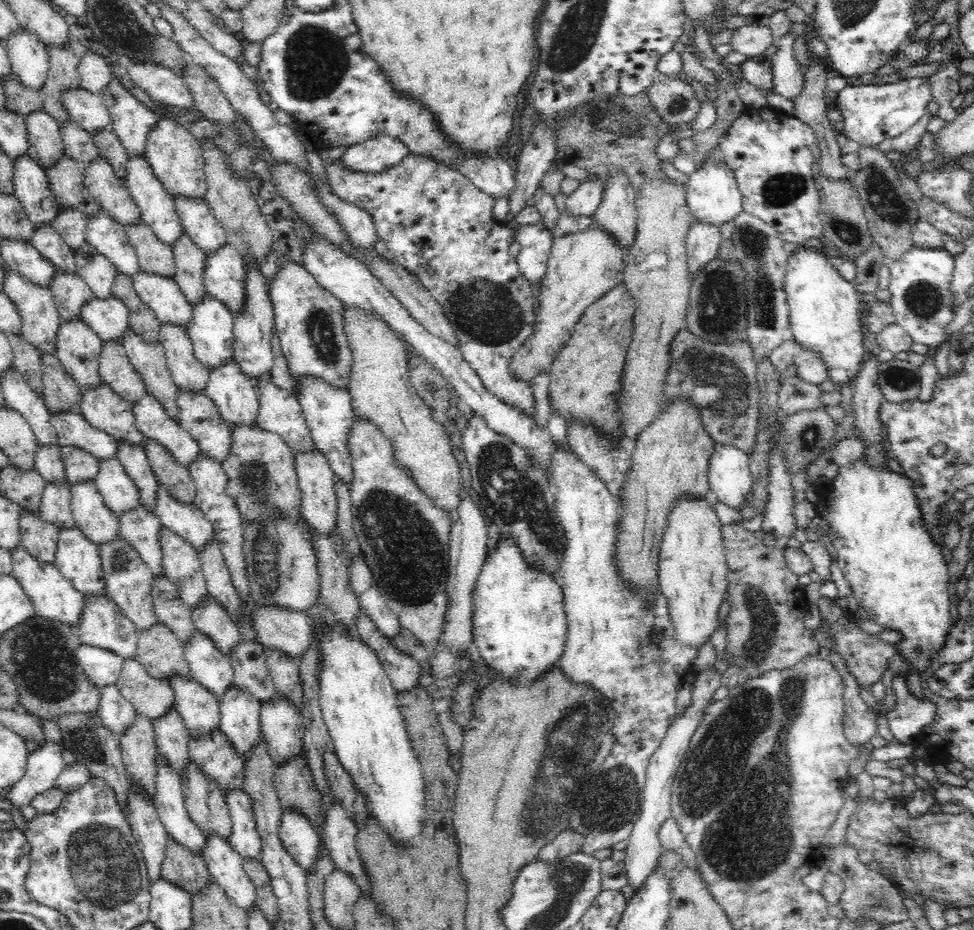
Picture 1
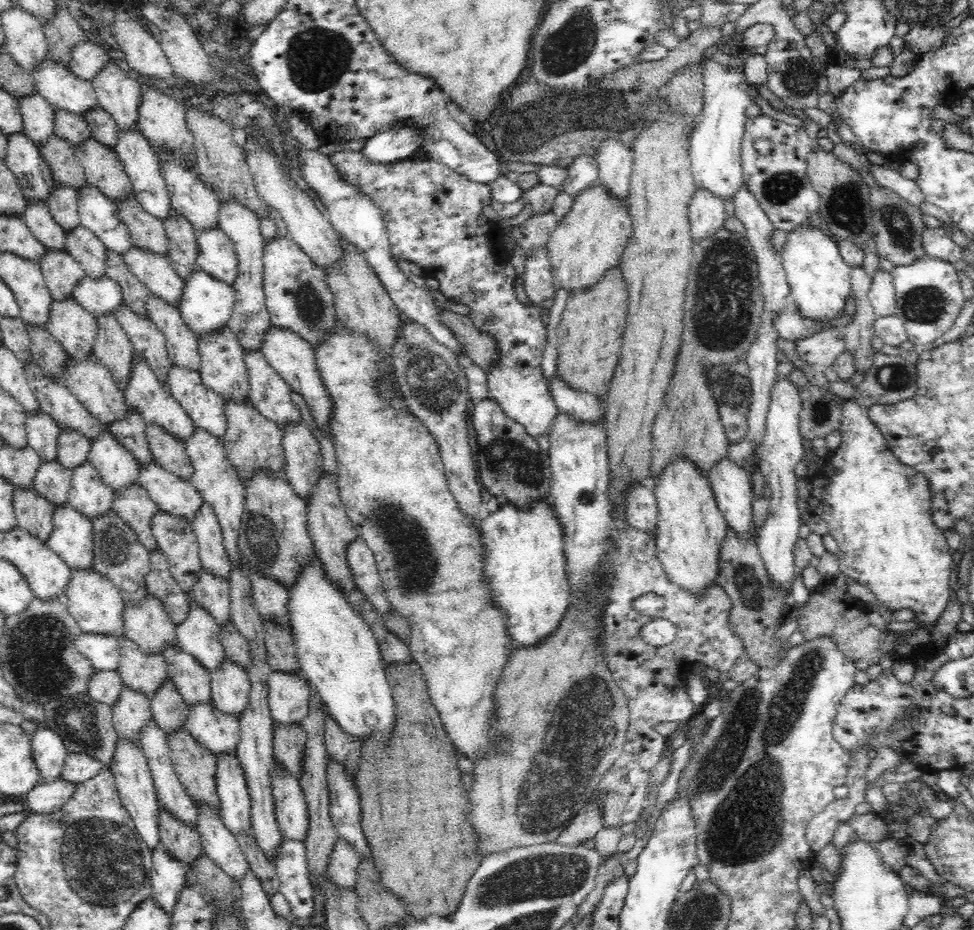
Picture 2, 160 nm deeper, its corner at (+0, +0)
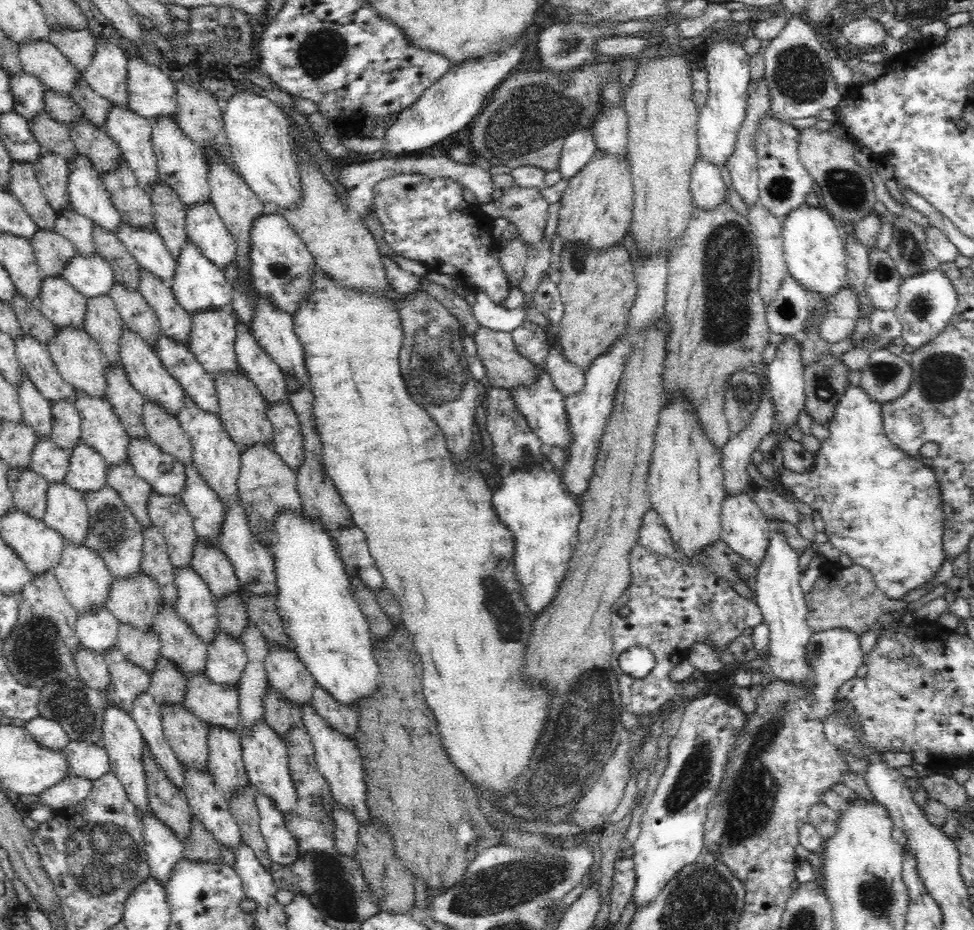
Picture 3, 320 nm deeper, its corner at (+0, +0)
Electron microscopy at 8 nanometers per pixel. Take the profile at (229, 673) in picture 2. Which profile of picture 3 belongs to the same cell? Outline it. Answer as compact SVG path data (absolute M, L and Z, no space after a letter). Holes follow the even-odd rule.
M220 630L207 644L206 675L218 685L239 685L239 678L247 664L243 642Z

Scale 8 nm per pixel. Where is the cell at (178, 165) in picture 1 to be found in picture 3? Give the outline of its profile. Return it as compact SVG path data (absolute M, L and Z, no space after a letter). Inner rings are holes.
M130 54L128 60L128 107L142 118L155 121L162 116L175 118L178 111L177 88L166 74L142 56Z

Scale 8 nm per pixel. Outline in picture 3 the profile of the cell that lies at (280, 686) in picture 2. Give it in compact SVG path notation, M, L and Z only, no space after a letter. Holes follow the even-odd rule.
M267 641L268 656L264 662L270 685L288 701L302 708L312 700L316 679L302 663L293 648Z

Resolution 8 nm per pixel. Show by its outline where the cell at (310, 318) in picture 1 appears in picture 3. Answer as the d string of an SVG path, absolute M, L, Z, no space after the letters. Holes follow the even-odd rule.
M281 212L262 213L255 218L249 235L251 238L249 259L253 285L264 297L272 301L272 305L294 316L295 310L299 309L299 304L303 303L313 291L311 276L316 264L312 252Z

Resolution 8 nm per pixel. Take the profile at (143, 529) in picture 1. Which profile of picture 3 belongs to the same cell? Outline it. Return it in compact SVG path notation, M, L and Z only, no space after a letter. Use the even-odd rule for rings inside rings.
M129 460L107 467L107 483L120 495L144 530L153 525L147 503L153 491L152 485L136 474Z

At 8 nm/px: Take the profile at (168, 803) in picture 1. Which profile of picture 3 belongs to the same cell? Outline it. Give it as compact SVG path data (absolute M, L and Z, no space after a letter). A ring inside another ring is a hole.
M147 690L134 699L131 717L139 726L142 738L148 743L150 753L156 759L156 763L160 765L160 770L164 771L166 777L176 787L183 790L183 766L163 731L163 716L160 705L154 701L154 697Z

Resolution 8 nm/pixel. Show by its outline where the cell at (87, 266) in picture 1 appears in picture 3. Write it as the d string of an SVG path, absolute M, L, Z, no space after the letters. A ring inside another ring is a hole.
M72 205L66 206L60 214L57 214L55 231L68 239L74 245L77 254L84 257L91 257L97 252L93 243L92 229L91 220L77 213Z

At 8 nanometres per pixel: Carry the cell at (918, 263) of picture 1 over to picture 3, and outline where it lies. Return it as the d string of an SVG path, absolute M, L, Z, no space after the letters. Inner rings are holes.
M939 268L924 270L922 274L902 277L899 301L895 313L902 324L901 336L908 346L920 348L938 336L950 322L957 307L958 295L947 276Z

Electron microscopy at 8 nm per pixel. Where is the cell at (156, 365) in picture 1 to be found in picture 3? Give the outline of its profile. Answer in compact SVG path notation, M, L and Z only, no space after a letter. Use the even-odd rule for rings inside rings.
M118 281L110 287L108 295L112 297L125 326L139 334L148 345L157 350L157 338L161 333L159 321L144 295L139 290L124 287Z

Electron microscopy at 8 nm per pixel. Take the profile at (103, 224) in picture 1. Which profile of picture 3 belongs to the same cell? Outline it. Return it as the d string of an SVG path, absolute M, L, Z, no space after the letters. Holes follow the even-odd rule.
M78 153L67 165L68 193L72 208L106 231L115 232L122 217L105 190L101 176L94 170L92 161Z

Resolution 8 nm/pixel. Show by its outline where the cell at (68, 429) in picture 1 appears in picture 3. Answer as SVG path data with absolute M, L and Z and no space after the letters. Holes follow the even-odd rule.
M23 334L15 340L15 353L24 373L50 404L57 400L73 403L75 388L61 377L44 343Z

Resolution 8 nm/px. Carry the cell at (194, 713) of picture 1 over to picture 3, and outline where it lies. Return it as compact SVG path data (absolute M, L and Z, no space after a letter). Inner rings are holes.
M163 601L152 626L160 637L161 655L182 671L186 680L192 674L205 673L207 644L180 618L174 606Z

